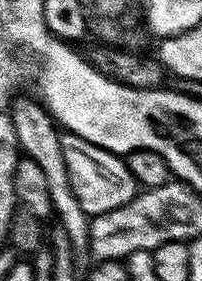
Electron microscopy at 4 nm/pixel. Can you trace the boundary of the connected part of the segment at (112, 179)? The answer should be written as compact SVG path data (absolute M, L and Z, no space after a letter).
M63 134L59 141L65 170L69 172L69 186L73 186L73 194L77 194L77 202L81 202L81 210L85 210L88 216L117 210L117 206L125 206L136 196L137 185L124 157L101 146L93 146L93 142L85 142L80 136Z

